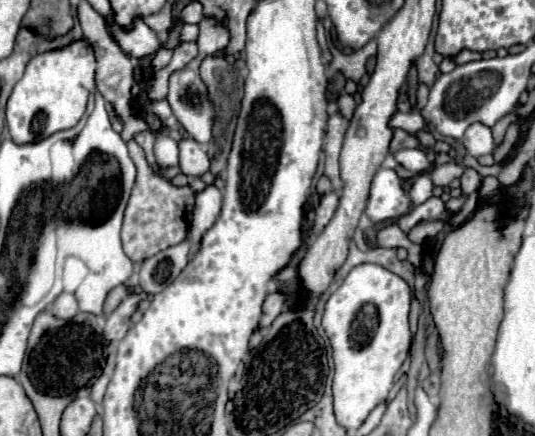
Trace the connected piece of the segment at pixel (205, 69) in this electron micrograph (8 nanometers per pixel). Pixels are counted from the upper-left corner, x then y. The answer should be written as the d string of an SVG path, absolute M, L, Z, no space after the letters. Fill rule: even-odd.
M207 56L201 64L201 78L209 90L209 100L213 104L215 110L215 124L213 124L213 140L207 146L207 154L211 158L211 174L217 178L225 172L227 168L227 156L231 150L231 140L233 140L233 132L235 132L235 122L239 116L239 108L241 108L241 98L243 98L243 82L239 76L239 70L235 66L231 66L223 56L219 58L211 58Z

